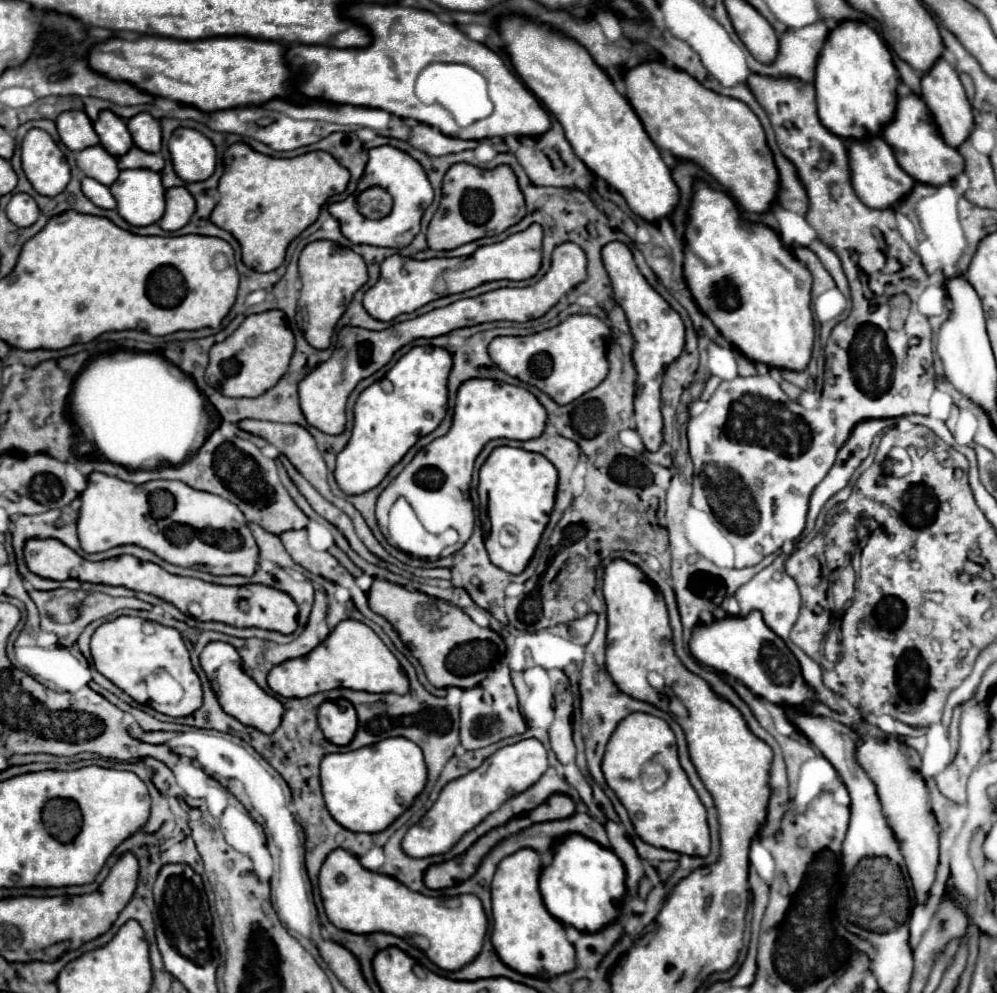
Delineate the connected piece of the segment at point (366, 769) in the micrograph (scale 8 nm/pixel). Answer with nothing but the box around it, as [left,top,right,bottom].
[321,737,427,833]

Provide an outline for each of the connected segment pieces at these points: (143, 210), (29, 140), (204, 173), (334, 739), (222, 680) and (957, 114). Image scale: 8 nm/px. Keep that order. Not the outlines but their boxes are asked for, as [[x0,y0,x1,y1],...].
[[111,169,165,227],[21,129,69,195],[169,129,215,183],[319,701,357,745],[201,643,283,733],[921,57,973,147]]

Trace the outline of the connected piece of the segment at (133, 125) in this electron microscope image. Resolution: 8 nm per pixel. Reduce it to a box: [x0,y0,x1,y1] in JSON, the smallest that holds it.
[127,113,161,153]

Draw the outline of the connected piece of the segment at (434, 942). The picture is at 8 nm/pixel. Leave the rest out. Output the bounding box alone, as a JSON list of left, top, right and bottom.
[319,849,487,971]

